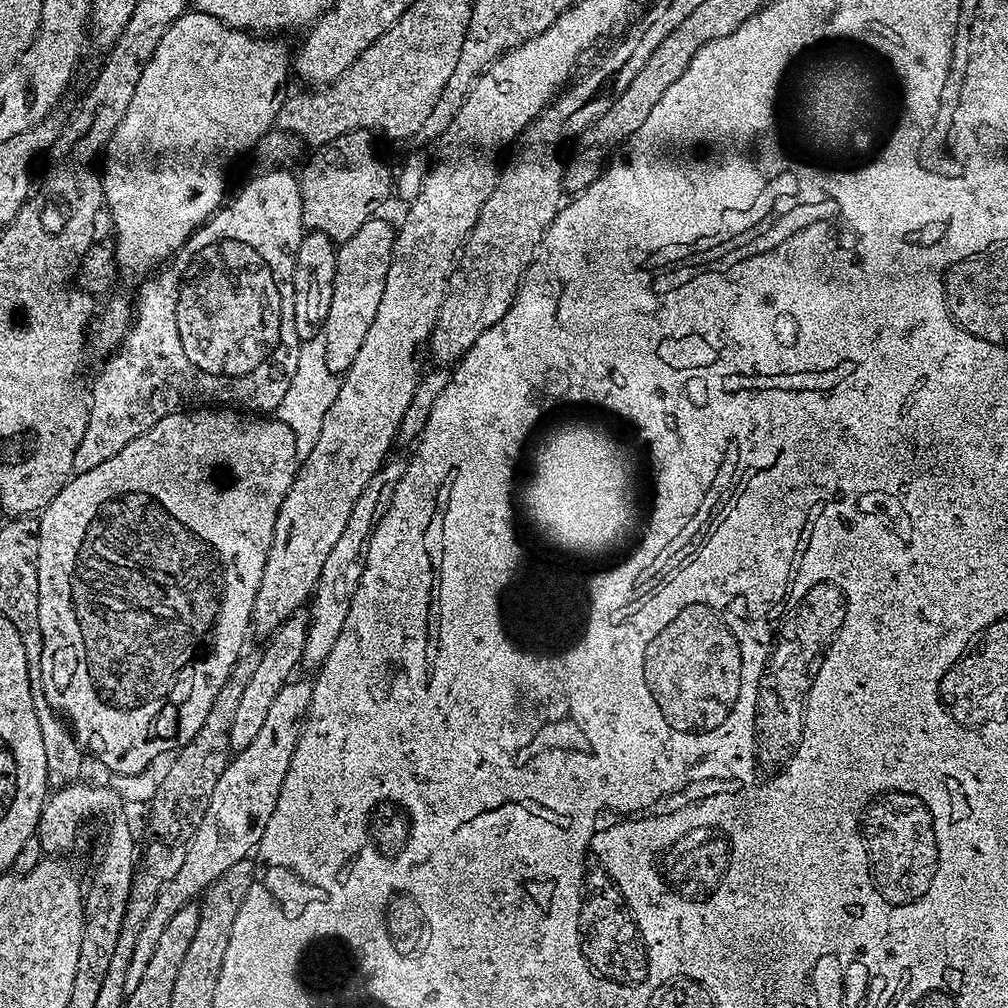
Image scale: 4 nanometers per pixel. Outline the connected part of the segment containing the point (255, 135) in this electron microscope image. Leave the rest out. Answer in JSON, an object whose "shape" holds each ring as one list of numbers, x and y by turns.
{"shape":[[189,10,183,12,177,20,162,34,154,54,146,62,146,68,142,71,142,76,138,78,138,86,135,87,134,99,130,101,130,106,126,114,122,114,122,122,118,122,118,130,110,138,108,147,102,156,102,179,104,181,104,208,106,216,112,219,112,224,116,227,116,267,121,273,124,272,144,272,151,273,159,269,165,262,171,261,180,247,186,243,193,232,210,219,213,212,217,211,225,203,224,196,224,171,228,168,228,163,235,158,239,152,255,149,256,144,275,125,276,116,280,112,282,95,280,91,284,88,284,83,290,76,290,52,280,40,276,38,265,38,260,34,253,34,244,31,242,28,231,28,230,25,222,23,218,18,214,18,205,12]]}

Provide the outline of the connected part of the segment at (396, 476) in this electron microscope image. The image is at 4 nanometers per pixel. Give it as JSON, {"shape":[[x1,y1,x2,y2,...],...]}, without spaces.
{"shape":[[389,459,383,468,379,468,370,478,370,482,358,494,358,502,354,502,354,510,350,510,350,518,342,529,342,535,330,550,322,566,322,574,318,574,316,589,310,597,310,615,308,617,308,633,306,646,302,650,300,663,306,669,318,670,326,662,330,650,334,650,334,642,338,642,338,634,342,634,342,626,346,622,346,614,350,610,350,602,356,593,358,582,364,569,364,553,368,547,368,539,376,529,376,522,384,515,398,482,404,473,405,461]]}

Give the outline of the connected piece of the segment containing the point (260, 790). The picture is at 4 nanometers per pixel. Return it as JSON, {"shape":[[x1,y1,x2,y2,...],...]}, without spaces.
{"shape":[[293,678,286,686,282,686,282,690,278,690,278,698,274,698,274,703,270,705,254,742,250,742,246,750,235,753,229,759,226,770,222,770,222,778,218,778,218,783,214,785,210,806,206,806,206,814,202,822,198,822,198,830,194,830,186,846,186,858,182,858,178,874,174,874,174,878,167,880,162,890,158,890,158,898,154,898,154,910,150,910,146,922,142,922,134,954,130,954,130,970,126,970,125,993,132,992,134,986,138,986,138,981,154,954,154,946,158,946,162,930,166,930,170,918,174,918,174,914,178,914,182,906,202,897,208,887,226,873,230,866,251,857,259,849,266,822,270,822,270,814,274,814,282,782,286,782,290,758,294,758,294,750,298,746,300,730,312,701,312,686,311,679,299,678]]}

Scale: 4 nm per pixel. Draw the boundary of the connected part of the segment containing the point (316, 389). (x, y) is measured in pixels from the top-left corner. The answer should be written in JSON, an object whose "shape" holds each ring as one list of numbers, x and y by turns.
{"shape":[[323,335,303,341,298,354,298,367,294,370,294,378,290,378,290,386,286,390,286,398,276,407,275,415,290,430,294,430,294,446,297,457,303,458,314,450,318,442,318,434,322,434,322,421,326,418,326,410,334,406,334,398,338,398,341,377,326,366,326,342]]}

